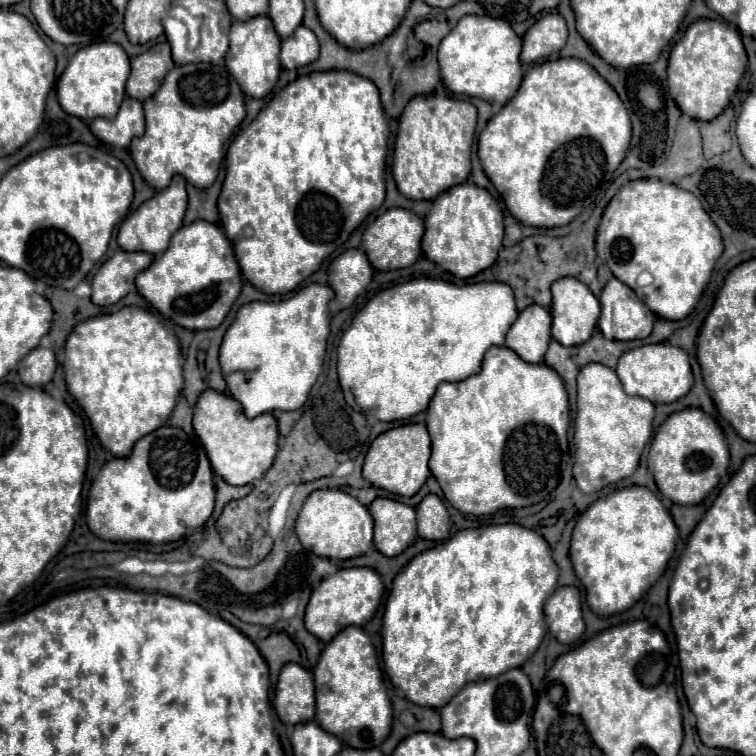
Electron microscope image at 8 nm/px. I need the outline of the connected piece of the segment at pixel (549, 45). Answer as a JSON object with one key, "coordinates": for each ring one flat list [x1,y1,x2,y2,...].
{"coordinates":[[558,12,544,14,526,34,522,44,520,60,524,64,532,64,540,58,548,58,550,54,560,52,560,48,566,44,568,30,566,22]]}

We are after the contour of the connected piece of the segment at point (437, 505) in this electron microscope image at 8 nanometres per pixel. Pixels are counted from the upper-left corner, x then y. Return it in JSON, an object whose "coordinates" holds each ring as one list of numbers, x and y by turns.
{"coordinates":[[436,494,424,496,416,508,418,534,426,540,446,540,450,536,450,514]]}

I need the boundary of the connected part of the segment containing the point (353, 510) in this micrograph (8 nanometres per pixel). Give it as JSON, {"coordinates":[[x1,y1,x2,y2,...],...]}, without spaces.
{"coordinates":[[316,490,304,502,298,520,296,536,306,550,322,558,348,560,362,556,372,546,372,516,366,506,362,506,354,496,342,490]]}

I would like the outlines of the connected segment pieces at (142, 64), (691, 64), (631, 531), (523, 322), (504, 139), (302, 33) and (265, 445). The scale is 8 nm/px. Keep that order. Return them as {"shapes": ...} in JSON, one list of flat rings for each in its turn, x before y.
{"shapes":[[[156,44,148,52,132,58,132,72,126,82,126,94,144,102,156,88,160,88,164,76,174,68,170,44]],[[696,20,674,44,668,58,668,88,680,110,694,120,722,114,746,70,746,50,736,26,716,20]],[[644,486,618,489,604,498,598,498,594,504,590,504,580,514,574,526,572,546,570,546,570,560,578,580,586,588,586,602,590,610,598,616,612,616,634,606,652,588,652,584,664,574,666,564,676,548,676,538,678,538,678,528,670,512]],[[532,304,518,314,518,320,506,334,506,346,512,348,524,362,540,364,550,344,550,326,550,312]],[[558,58,530,68,516,96,480,132,478,158,518,222,536,228,554,228,572,222,596,198,604,180,612,182,612,174,626,156,630,138,630,116,614,88,584,60]],[[296,28,288,40,282,40,282,50,280,50,280,62,286,70,296,70,302,66,308,66,318,58,318,44,316,36,312,36,310,28]],[[214,390,202,392,194,408,194,432,208,452,214,474,232,486,244,486,262,478,274,462,278,440,278,424,274,416,264,414,256,416,256,420,248,420,232,396]]]}

